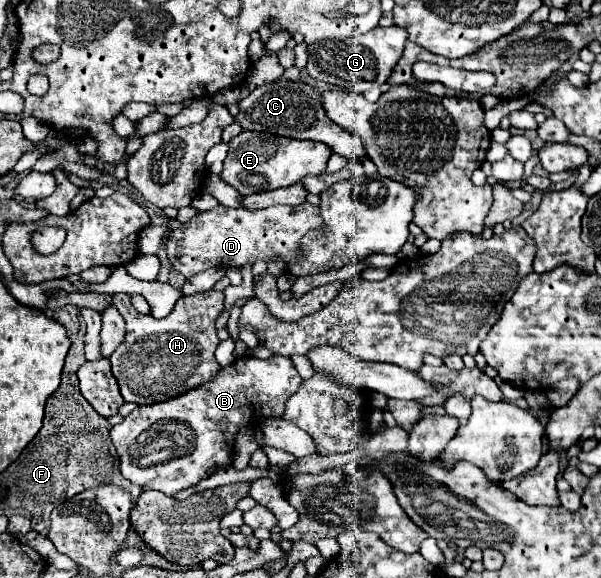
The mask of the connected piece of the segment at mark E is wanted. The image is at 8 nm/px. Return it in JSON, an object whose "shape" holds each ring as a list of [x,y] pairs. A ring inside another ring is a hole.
{"shape":[[[241,132],[229,142],[229,152],[223,162],[221,180],[233,186],[241,196],[251,196],[275,188],[285,188],[305,176],[317,176],[325,170],[331,150],[321,142],[289,140],[267,132]]]}

